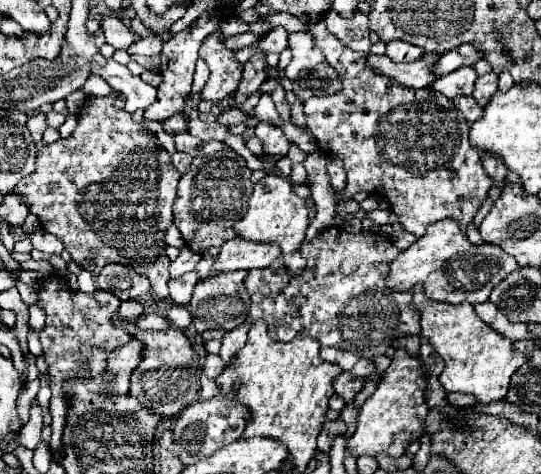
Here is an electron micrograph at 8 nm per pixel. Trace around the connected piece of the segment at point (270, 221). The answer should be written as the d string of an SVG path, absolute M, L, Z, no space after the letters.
M265 175L259 183L255 183L253 195L249 199L249 209L241 221L233 223L235 233L245 241L255 243L277 243L281 247L281 259L285 269L291 275L301 275L305 269L305 259L299 253L299 247L305 239L305 229L309 225L305 201L291 191L291 183L281 175Z

